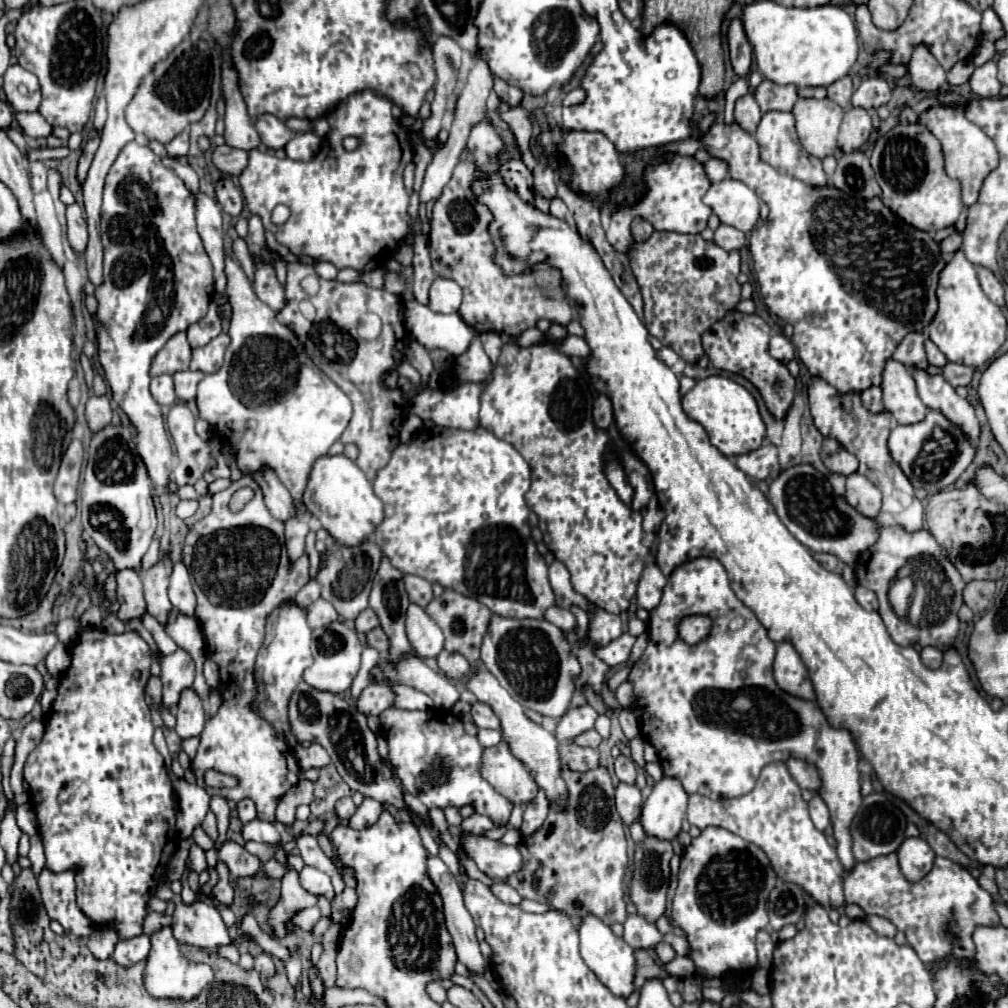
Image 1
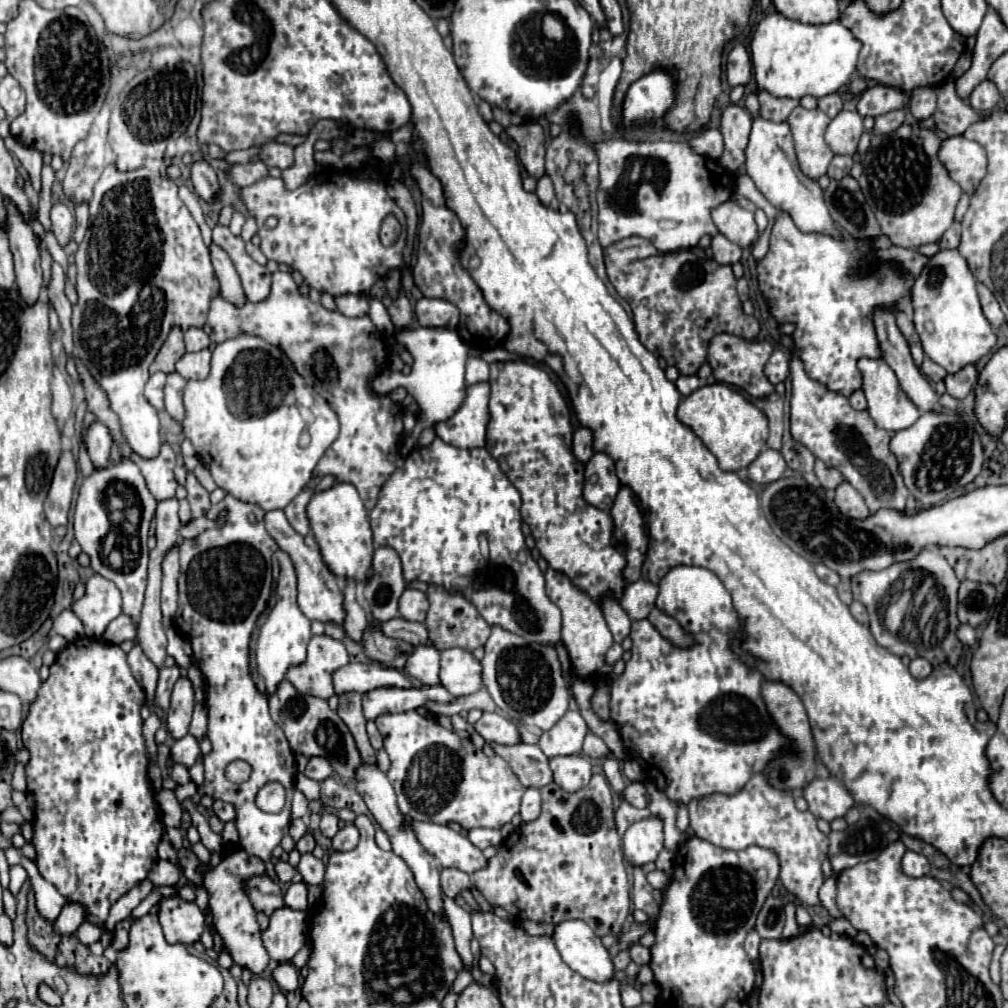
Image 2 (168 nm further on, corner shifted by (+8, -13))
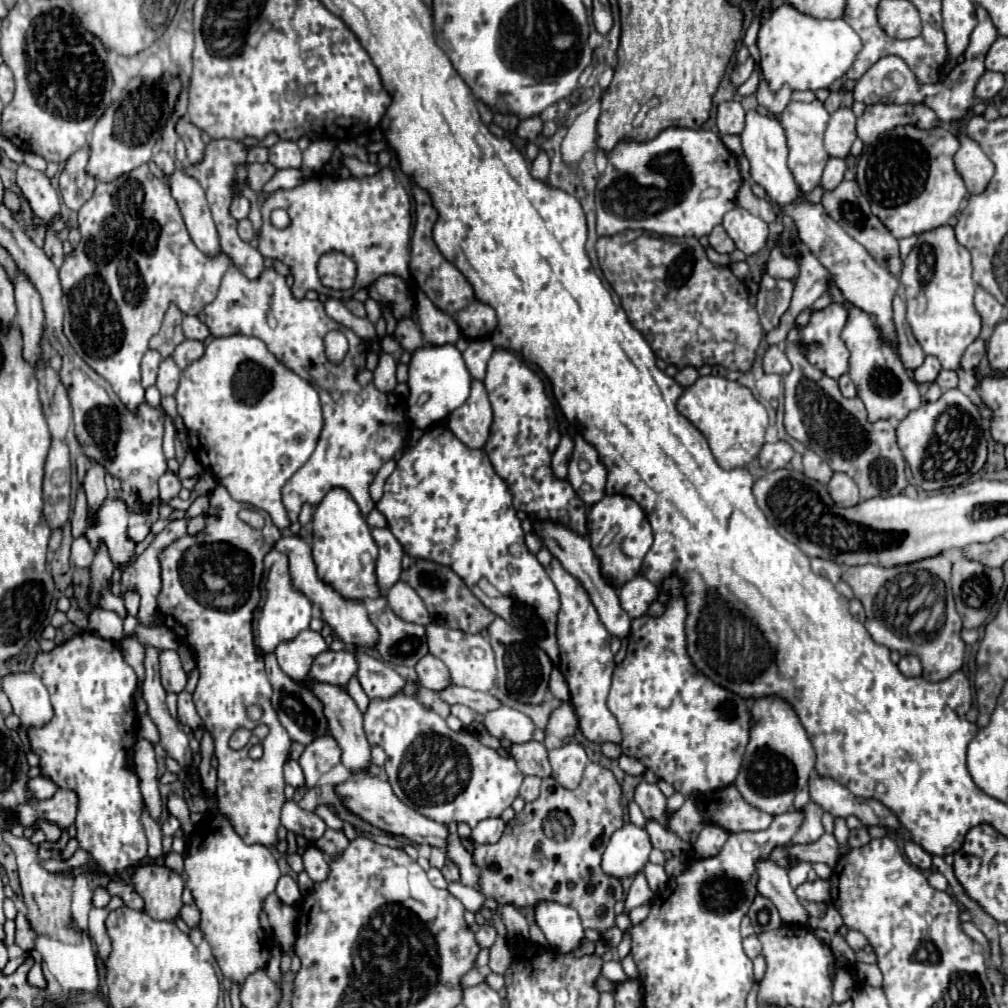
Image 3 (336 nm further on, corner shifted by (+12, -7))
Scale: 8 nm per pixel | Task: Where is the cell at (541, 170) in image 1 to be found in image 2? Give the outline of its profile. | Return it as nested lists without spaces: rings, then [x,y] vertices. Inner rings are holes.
[[[536,121],[510,125],[506,133],[518,143],[518,159],[536,181],[544,177],[544,133]]]

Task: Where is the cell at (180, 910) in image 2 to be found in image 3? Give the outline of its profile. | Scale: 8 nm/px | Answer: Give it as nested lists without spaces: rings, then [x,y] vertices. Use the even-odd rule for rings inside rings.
[[[148,863],[134,867],[130,877],[134,891],[144,899],[144,911],[152,919],[174,921],[180,913],[184,879],[162,863]]]

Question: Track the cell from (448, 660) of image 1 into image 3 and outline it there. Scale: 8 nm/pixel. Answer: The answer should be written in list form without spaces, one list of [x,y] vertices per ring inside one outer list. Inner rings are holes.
[[[430,623],[426,627],[426,633],[428,633],[430,653],[434,657],[442,659],[448,665],[454,685],[468,687],[468,689],[474,689],[474,691],[490,691],[494,687],[494,681],[496,681],[494,651],[492,651],[490,641],[484,635],[480,635],[480,633],[472,635],[472,633],[448,629],[448,627],[442,627],[442,625],[436,625],[436,623]]]

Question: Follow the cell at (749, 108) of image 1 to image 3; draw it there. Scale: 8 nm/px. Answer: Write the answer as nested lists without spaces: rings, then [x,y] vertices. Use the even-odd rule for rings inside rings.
[[[728,101],[718,105],[718,117],[716,117],[718,131],[722,135],[738,135],[744,129],[744,109],[738,101]]]

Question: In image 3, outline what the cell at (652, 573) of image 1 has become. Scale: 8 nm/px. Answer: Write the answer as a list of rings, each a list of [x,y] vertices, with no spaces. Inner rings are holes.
[[[638,575],[634,577],[632,581],[628,581],[620,591],[618,591],[618,597],[620,597],[620,605],[622,609],[632,617],[642,617],[646,615],[650,603],[658,597],[658,589],[656,585],[652,585],[646,577]]]

